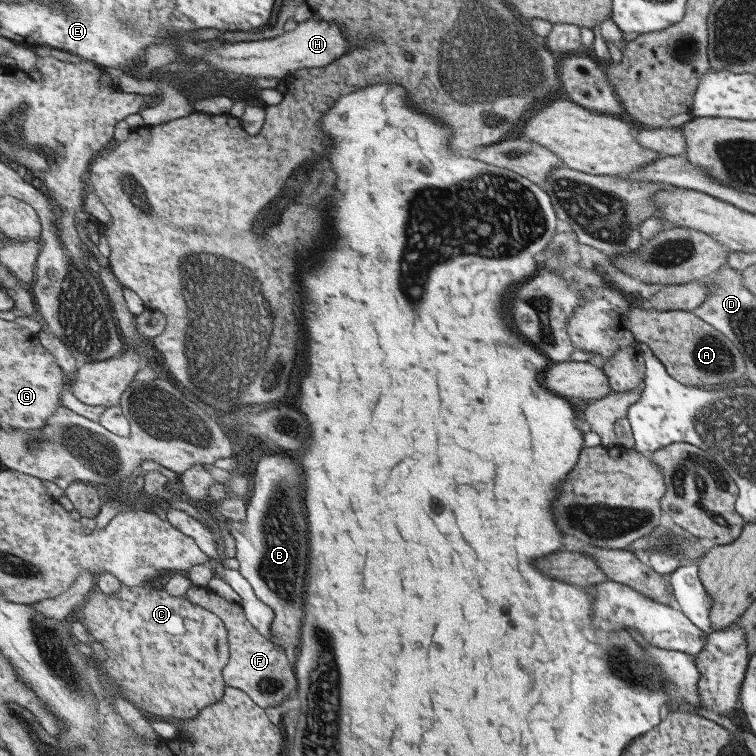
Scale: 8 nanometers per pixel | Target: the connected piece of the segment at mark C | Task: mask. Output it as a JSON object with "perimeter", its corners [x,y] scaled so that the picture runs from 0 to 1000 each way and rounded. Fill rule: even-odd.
{"perimeter":[[[214,770],[181,776],[163,774],[155,788],[138,784],[128,775],[123,779],[116,796],[104,804],[101,813],[115,828],[118,839],[144,860],[136,884],[142,884],[142,894],[151,899],[147,905],[157,906],[157,915],[165,926],[173,927],[200,951],[229,947],[246,954],[257,951],[270,937],[296,922],[296,884],[304,876],[304,848],[294,816],[258,798],[247,786],[224,786],[216,779]]]}

